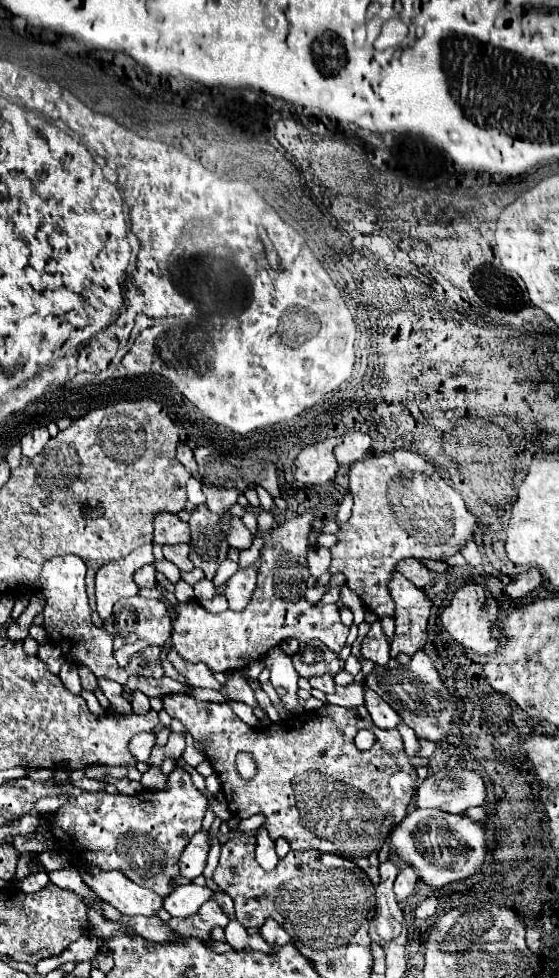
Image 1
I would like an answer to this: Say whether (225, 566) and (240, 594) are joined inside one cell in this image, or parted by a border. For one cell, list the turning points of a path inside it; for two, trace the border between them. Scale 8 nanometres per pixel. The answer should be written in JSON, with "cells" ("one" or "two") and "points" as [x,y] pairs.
{"cells":"two","points":[[221,589],[230,580],[230,577],[232,577],[232,575],[239,569],[239,567]]}

